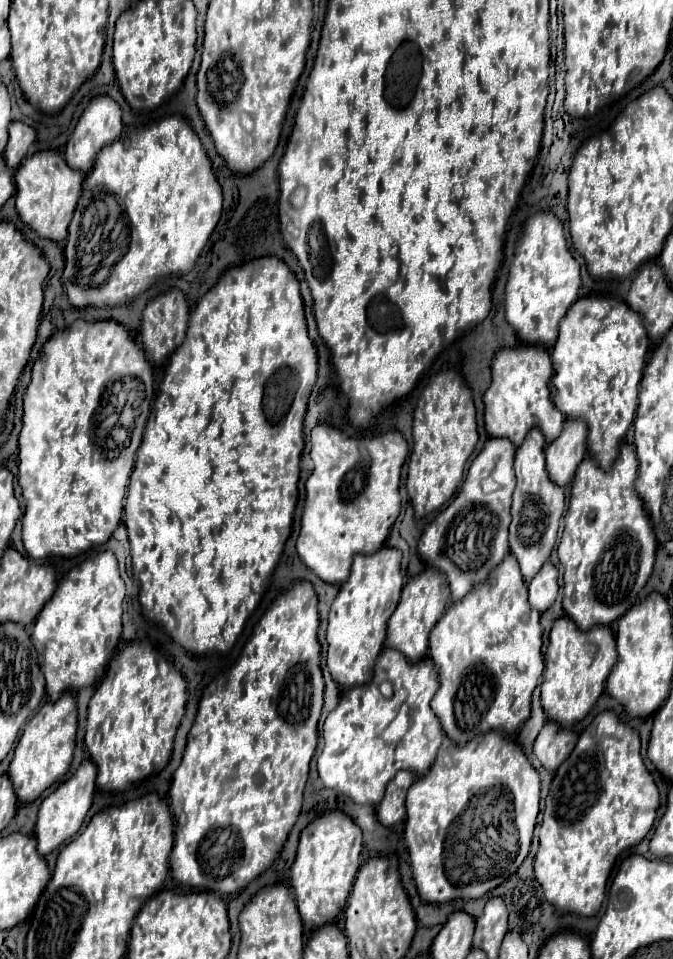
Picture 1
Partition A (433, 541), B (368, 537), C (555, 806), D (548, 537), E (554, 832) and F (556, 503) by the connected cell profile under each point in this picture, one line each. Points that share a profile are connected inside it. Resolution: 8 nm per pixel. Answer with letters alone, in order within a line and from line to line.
A
B
C E
D F

